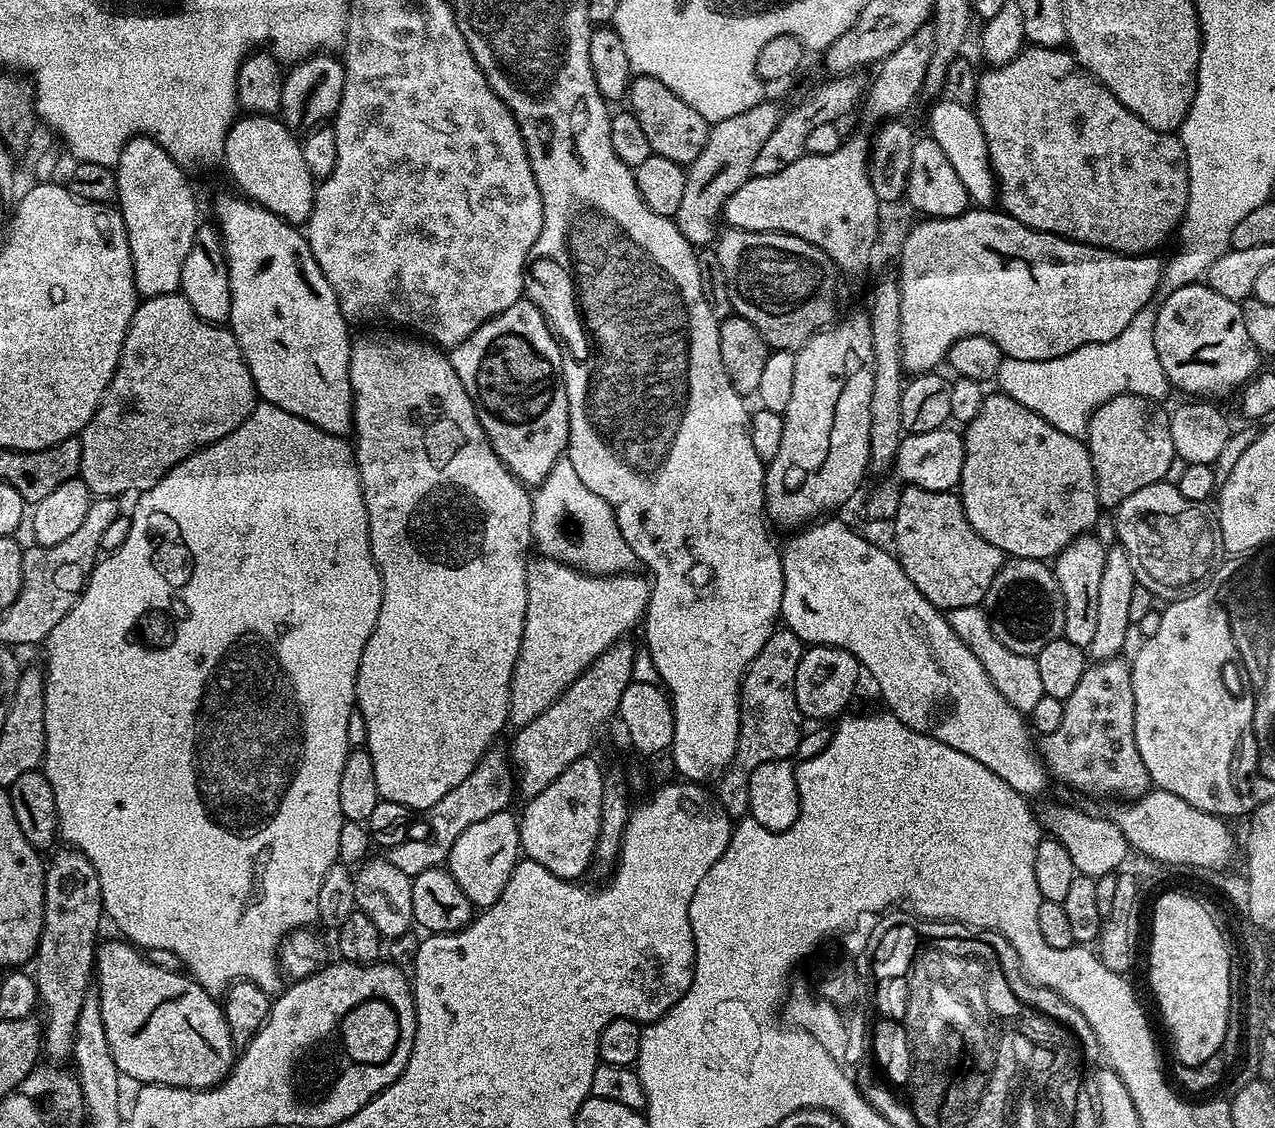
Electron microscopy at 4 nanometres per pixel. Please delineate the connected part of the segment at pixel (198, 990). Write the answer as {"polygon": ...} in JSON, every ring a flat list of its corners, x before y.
{"polygon":[[115,938,99,945,96,950,96,967,94,969,94,980,98,987,100,997,100,1009,102,1010,102,1026,106,1026,106,1042,110,1042,112,1057,116,1063,116,1069,120,1071,121,1077,128,1076,140,1084,169,1084,175,1088,215,1088,221,1080,228,1077,234,1063,234,1045,232,1043,232,1031,228,1028,228,1023,224,1017,224,1009,218,1003,217,997,211,992,207,992,204,987,191,975,183,971,171,972,162,970,148,961,147,955,137,945,124,938]]}

